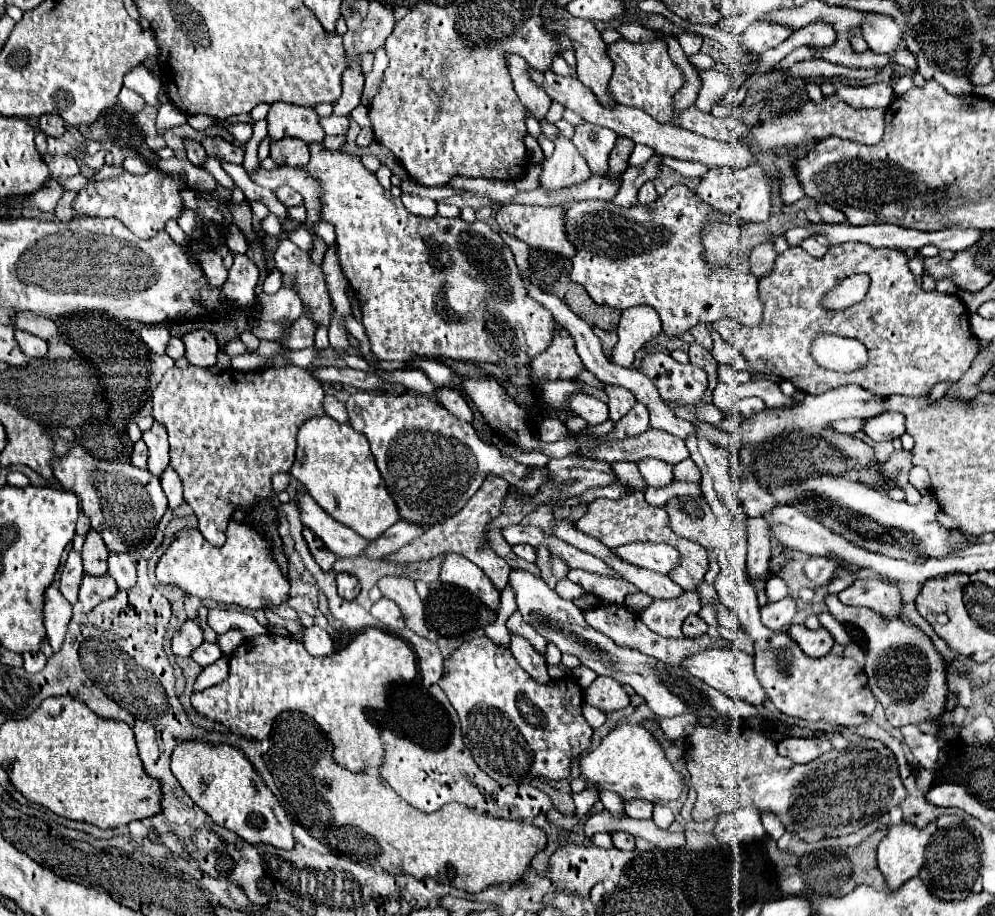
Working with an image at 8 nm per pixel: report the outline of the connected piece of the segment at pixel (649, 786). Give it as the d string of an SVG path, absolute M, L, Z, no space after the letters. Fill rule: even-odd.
M621 724L613 728L595 750L581 756L579 770L589 790L611 790L623 800L649 800L653 804L665 804L669 800L677 800L683 790L681 774L673 770L659 742L641 724Z

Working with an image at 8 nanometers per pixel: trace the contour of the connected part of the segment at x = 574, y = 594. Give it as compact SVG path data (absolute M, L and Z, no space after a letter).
M561 580L557 586L555 586L555 592L561 596L561 598L565 598L565 600L575 600L575 598L579 598L579 596L583 596L585 594L585 590L581 588L581 586L577 586L577 584L573 584L571 580Z

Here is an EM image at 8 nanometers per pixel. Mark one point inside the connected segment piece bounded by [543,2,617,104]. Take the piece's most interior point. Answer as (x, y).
(594, 68)

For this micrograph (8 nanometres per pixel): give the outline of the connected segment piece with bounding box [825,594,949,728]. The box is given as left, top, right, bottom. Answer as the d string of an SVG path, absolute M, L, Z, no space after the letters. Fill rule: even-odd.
M827 594L825 604L839 622L855 624L867 634L869 650L865 660L865 674L869 678L873 694L885 708L889 724L901 728L907 724L939 720L945 714L945 702L949 694L945 680L947 668L943 666L945 662L941 660L941 654L935 650L931 638L923 630L903 622L901 618L885 622L871 608L845 606L839 602L835 594Z

